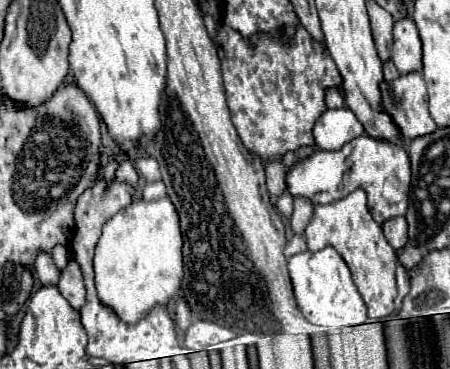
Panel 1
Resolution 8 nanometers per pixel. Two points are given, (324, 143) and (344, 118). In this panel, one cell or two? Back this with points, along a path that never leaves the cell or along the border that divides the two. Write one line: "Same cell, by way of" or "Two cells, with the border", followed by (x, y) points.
Same cell, by way of (337, 131)

